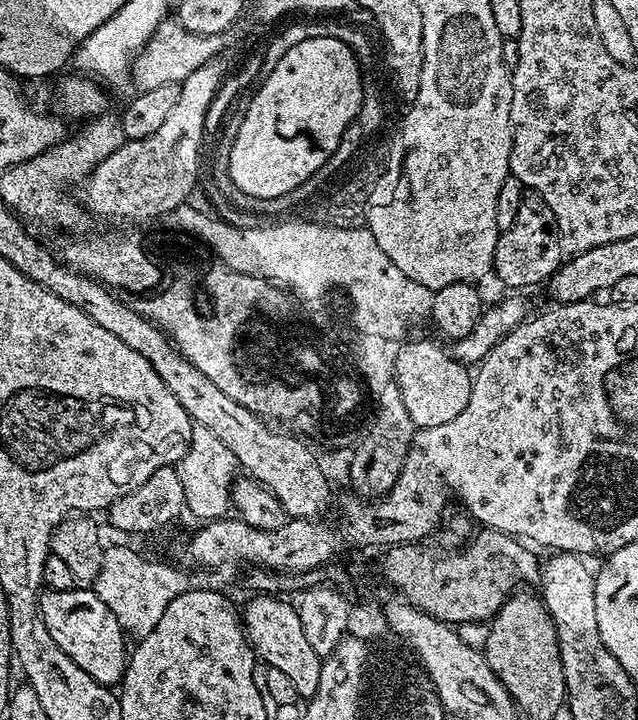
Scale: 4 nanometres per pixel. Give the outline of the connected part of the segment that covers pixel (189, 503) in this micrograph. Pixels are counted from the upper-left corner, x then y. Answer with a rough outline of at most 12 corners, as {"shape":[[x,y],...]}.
{"shape":[[206,428],[175,469],[184,507],[200,519],[229,515],[234,454]]}

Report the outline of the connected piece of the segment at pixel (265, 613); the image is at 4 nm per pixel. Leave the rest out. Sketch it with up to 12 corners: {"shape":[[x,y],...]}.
{"shape":[[256,594],[244,635],[263,663],[290,678],[297,697],[318,688],[322,658],[295,607]]}

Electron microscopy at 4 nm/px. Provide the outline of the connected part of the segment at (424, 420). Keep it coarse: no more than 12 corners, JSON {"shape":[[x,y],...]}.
{"shape":[[428,340],[401,343],[394,383],[416,428],[470,402],[469,369]]}

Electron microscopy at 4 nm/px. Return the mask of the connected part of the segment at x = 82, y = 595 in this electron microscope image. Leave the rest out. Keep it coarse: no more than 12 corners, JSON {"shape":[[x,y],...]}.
{"shape":[[88,586],[44,590],[50,638],[94,682],[124,679],[129,645]]}

